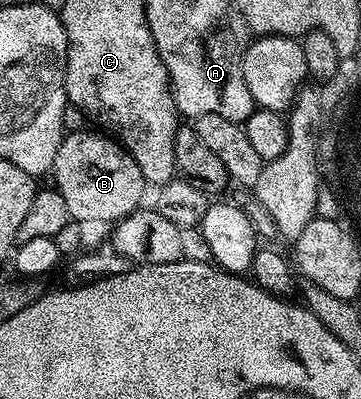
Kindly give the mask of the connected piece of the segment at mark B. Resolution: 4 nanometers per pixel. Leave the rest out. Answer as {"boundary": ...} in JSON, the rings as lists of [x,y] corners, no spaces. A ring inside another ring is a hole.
{"boundary":[[[85,128],[67,133],[56,152],[53,185],[64,196],[71,219],[79,224],[107,222],[113,224],[126,218],[143,205],[142,197],[148,191],[140,164],[113,137]],[[98,133],[98,134],[93,134]]]}

